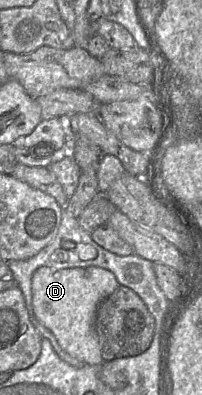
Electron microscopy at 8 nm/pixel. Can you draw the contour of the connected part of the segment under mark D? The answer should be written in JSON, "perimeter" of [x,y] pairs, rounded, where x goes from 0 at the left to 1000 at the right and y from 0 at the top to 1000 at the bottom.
{"perimeter":[[[193,676],[158,699],[158,777],[173,805],[277,856],[297,878],[342,899],[436,924],[500,924],[515,911],[500,896],[485,848],[470,835],[470,808],[495,767],[594,724],[569,696],[490,676],[322,678]]]}

